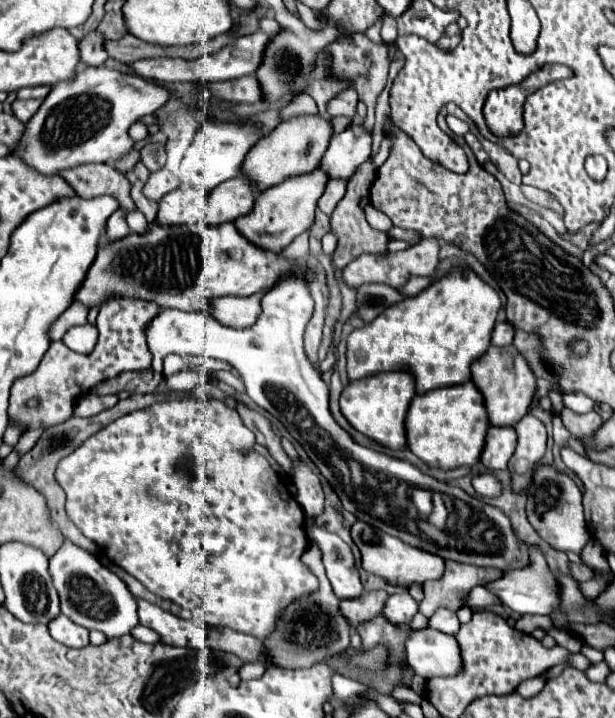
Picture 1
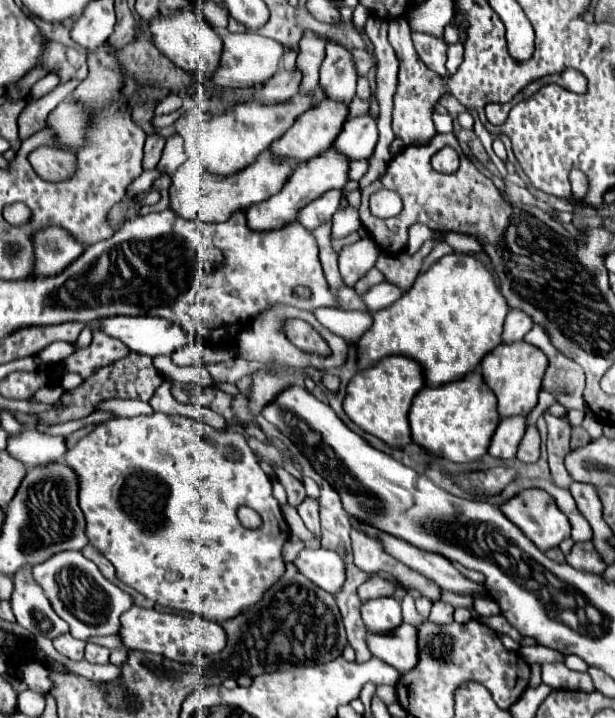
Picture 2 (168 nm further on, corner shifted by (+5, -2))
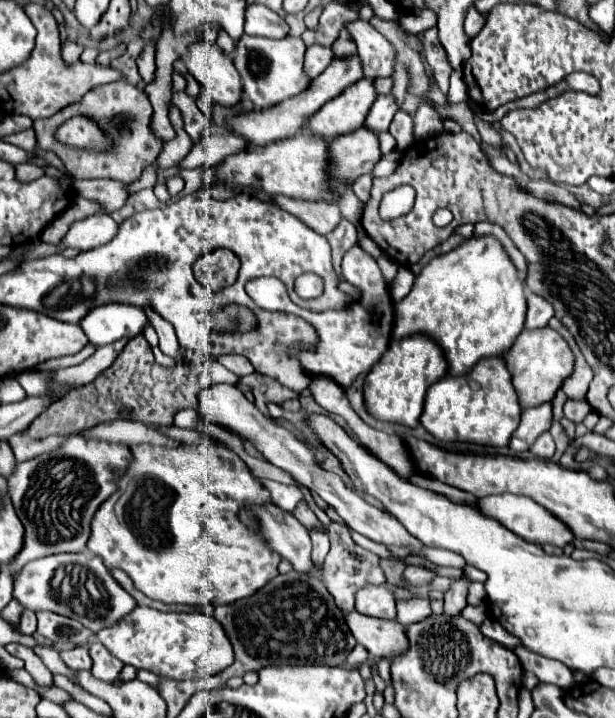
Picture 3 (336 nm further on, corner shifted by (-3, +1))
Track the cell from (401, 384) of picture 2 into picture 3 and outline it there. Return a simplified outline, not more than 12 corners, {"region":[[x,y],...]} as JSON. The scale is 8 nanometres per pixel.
{"region":[[428,335],[392,341],[366,375],[376,419],[416,427],[448,373]]}

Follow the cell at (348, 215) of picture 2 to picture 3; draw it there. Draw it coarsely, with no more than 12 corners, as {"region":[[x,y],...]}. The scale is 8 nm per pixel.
{"region":[[372,173],[354,181],[354,193],[366,203],[372,187]]}

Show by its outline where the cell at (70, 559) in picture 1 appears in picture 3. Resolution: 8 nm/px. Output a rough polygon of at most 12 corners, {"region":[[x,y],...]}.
{"region":[[50,555],[14,575],[24,609],[94,633],[136,601],[102,559]]}

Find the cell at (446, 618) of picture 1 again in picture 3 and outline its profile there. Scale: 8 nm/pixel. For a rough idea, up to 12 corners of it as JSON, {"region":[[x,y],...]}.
{"region":[[462,575],[444,593],[444,613],[458,615],[466,607],[468,585]]}

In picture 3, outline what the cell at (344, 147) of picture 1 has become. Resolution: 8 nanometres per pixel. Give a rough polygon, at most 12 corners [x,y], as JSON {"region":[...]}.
{"region":[[392,93],[378,95],[372,105],[366,127],[388,131],[398,111]]}

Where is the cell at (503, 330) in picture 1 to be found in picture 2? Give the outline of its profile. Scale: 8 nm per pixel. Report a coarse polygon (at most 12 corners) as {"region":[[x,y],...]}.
{"region":[[520,310],[504,320],[502,342],[518,342],[530,332],[532,320]]}

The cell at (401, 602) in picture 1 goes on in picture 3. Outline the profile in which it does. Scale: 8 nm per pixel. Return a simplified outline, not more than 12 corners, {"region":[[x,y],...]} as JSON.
{"region":[[386,585],[362,587],[356,611],[394,619],[396,601]]}

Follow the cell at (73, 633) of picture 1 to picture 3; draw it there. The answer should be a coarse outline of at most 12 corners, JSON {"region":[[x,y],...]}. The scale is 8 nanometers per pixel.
{"region":[[74,647],[60,653],[72,671],[88,671],[92,659],[88,649]]}

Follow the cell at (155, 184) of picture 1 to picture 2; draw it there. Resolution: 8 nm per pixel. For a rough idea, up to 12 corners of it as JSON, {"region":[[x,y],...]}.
{"region":[[180,136],[166,140],[156,170],[172,176],[186,160]]}

